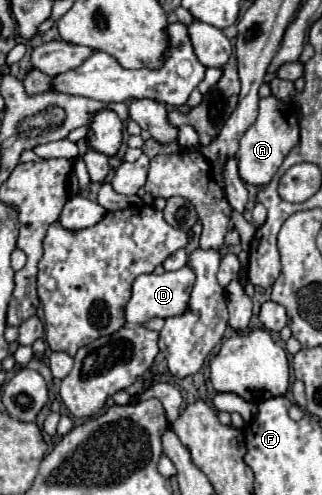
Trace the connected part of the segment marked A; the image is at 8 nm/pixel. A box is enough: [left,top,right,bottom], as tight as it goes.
[238,95,300,185]

